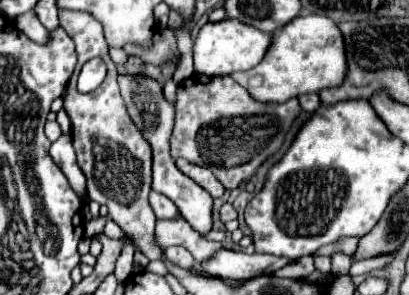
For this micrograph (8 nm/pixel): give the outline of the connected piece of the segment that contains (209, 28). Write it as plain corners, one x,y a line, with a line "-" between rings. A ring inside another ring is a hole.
220,20
220,22
206,22
196,40
194,40
194,70
206,76
226,76
232,72
244,72
258,66
270,46
272,36
266,32
256,30
238,20

